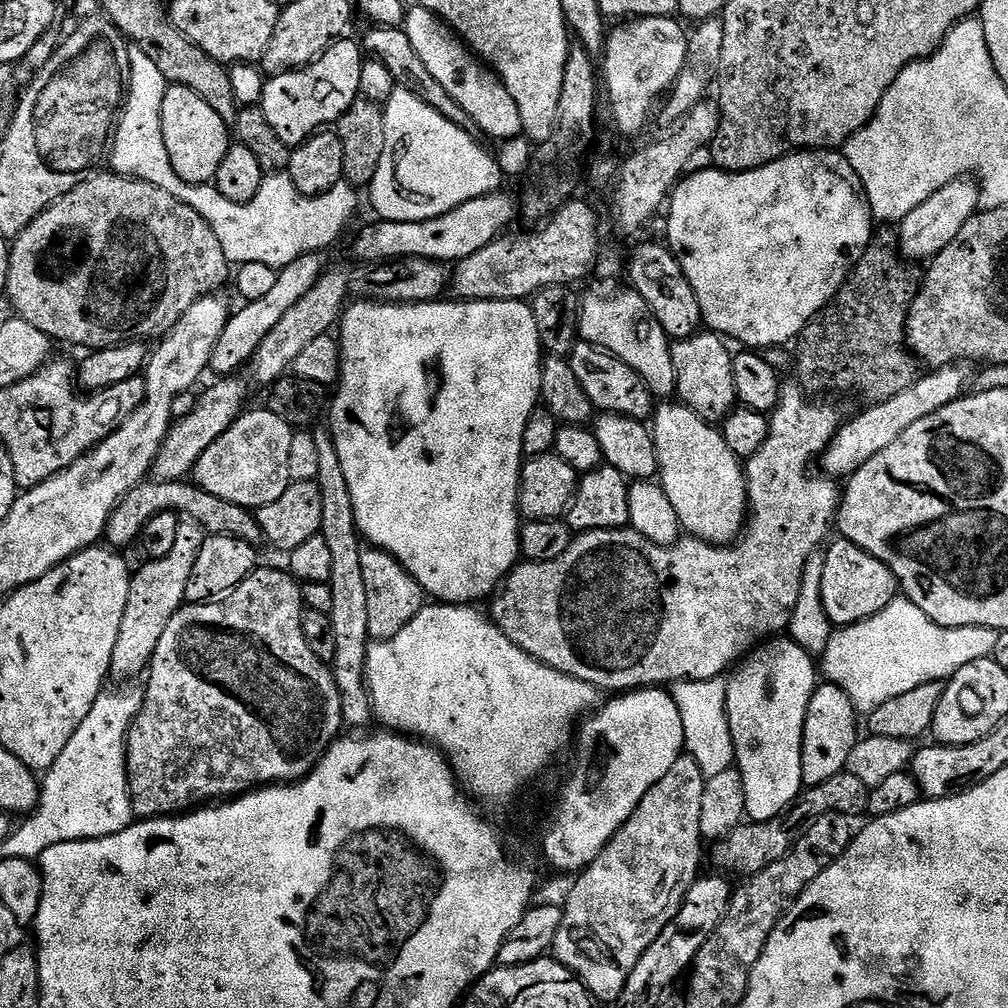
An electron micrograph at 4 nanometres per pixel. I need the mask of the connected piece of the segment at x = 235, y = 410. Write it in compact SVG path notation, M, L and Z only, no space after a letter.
M220 378L212 384L203 393L199 393L194 410L185 417L177 419L172 425L172 429L166 434L166 438L162 442L162 446L156 455L156 461L152 463L151 475L158 480L184 480L191 473L193 466L198 462L198 458L202 458L202 454L206 454L206 450L210 450L212 443L219 438L220 435L228 429L228 427L237 420L245 411L244 405L244 384L240 378Z

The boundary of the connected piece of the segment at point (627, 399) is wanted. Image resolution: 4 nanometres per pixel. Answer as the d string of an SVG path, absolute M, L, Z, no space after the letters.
M580 342L571 352L570 363L574 378L578 378L582 390L586 390L586 398L590 398L593 409L604 414L629 416L643 421L653 415L654 397L651 390L646 386L646 382L642 382L642 378L638 378L638 374L634 374L634 370L630 370L630 366L626 366L626 362L592 344Z

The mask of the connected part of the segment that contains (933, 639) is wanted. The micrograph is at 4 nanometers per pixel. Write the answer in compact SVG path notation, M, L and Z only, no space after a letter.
M897 598L890 602L890 606L886 606L886 610L874 614L870 619L833 631L827 650L822 653L822 660L824 660L822 672L823 675L824 672L828 675L825 676L827 683L837 684L852 699L852 705L855 706L857 713L867 714L878 706L882 706L882 702L890 702L890 698L898 698L898 694L907 694L910 690L914 690L914 686L922 686L926 682L934 682L935 680L947 681L958 670L962 670L962 666L970 666L970 662L989 659L996 651L996 643L999 637L1000 632L994 628L943 628L935 624L926 614L922 614L922 610L918 610L918 606L914 606L914 602L910 602L907 598Z

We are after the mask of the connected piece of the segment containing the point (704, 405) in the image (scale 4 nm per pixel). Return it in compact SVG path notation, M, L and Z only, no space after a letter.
M708 330L701 331L688 340L677 340L672 344L672 357L676 371L676 396L679 403L694 410L694 414L709 422L727 420L738 407L732 365L734 352L727 346L729 347L719 335Z

